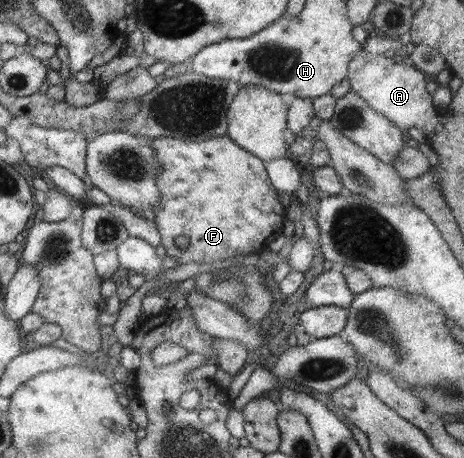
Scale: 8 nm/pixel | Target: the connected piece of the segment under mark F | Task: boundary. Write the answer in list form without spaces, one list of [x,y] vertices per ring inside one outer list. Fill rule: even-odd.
[[[226,134],[212,139],[202,140],[200,142],[162,137],[160,139],[150,140],[148,144],[150,145],[150,148],[152,148],[152,152],[154,152],[156,166],[158,166],[158,173],[156,173],[158,203],[156,203],[153,208],[153,223],[156,226],[161,239],[159,244],[164,247],[166,255],[173,257],[178,263],[214,263],[214,261],[228,259],[228,257],[234,255],[245,255],[248,253],[260,253],[261,251],[265,251],[268,249],[270,242],[283,235],[282,227],[286,221],[286,208],[278,201],[275,189],[266,177],[267,173],[266,170],[264,170],[263,161],[258,159],[255,155],[252,155],[249,151],[244,151],[241,147],[236,146]],[[178,235],[182,235],[182,237],[188,239],[185,249],[176,247],[174,241],[176,241]]]

